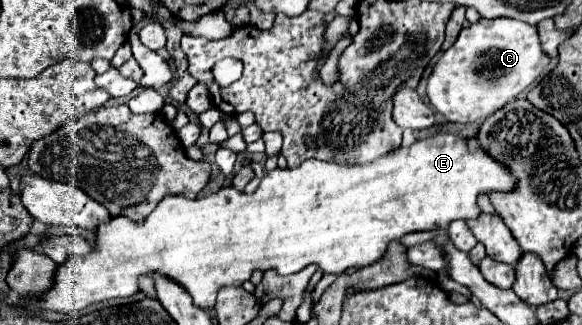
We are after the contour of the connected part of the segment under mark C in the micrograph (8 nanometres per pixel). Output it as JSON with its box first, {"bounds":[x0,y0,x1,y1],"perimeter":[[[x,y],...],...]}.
{"bounds":[427,17,549,121],"perimeter":[[[509,17],[479,19],[477,23],[463,27],[453,47],[439,55],[439,61],[433,65],[427,79],[427,97],[447,121],[483,121],[525,91],[549,61],[535,25]]]}

